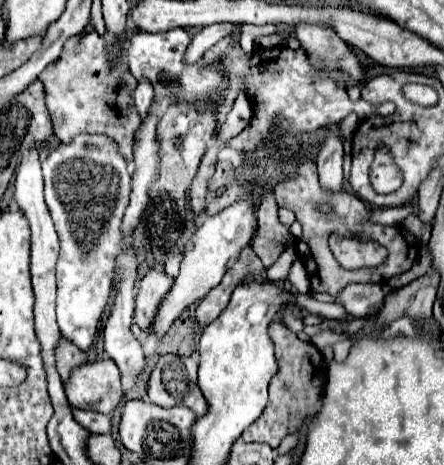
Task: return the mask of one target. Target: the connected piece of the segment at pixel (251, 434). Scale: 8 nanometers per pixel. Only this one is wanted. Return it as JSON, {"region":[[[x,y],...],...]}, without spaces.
{"region":[[[280,321],[270,323],[270,339],[274,341],[276,349],[276,361],[278,361],[278,373],[270,381],[270,403],[266,405],[264,413],[254,421],[244,433],[242,439],[248,443],[268,443],[272,449],[280,445],[280,441],[286,435],[292,435],[298,431],[298,427],[304,423],[306,417],[312,417],[320,409],[320,397],[322,397],[322,355],[318,349],[314,349],[310,343],[300,341],[296,333],[292,333],[286,325]]]}

